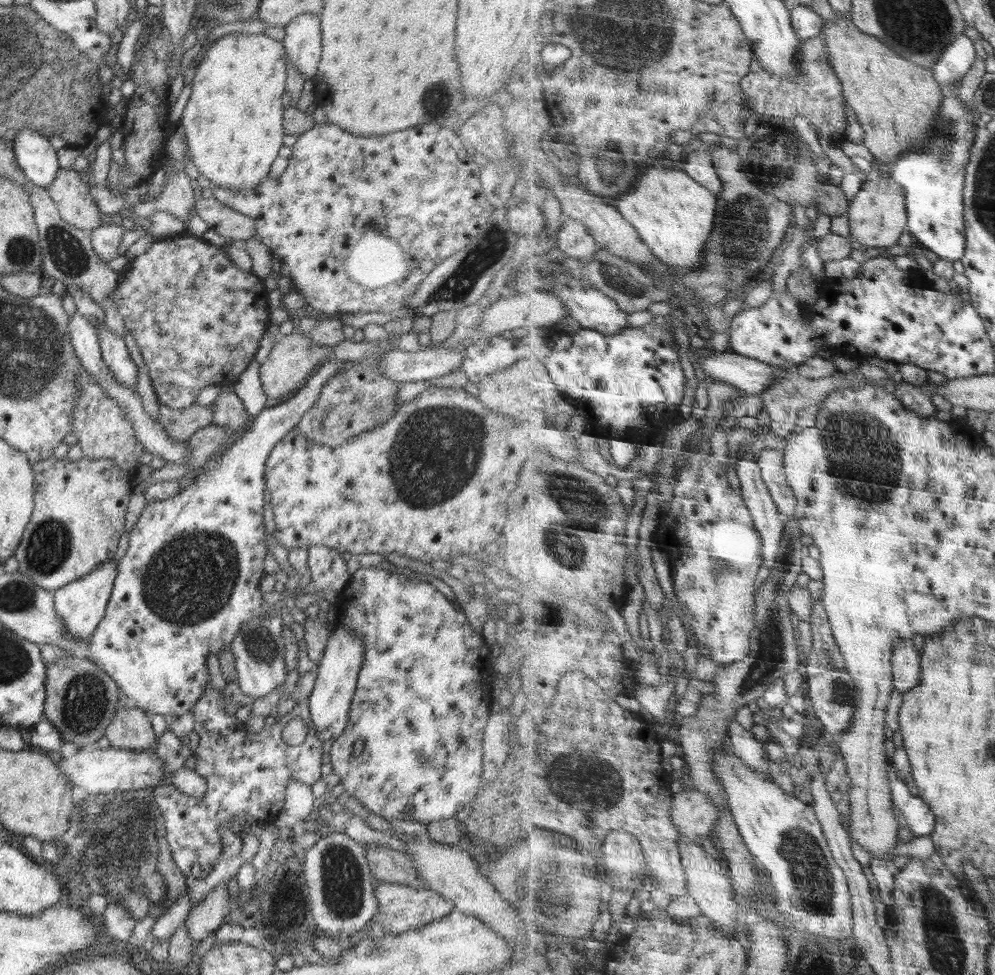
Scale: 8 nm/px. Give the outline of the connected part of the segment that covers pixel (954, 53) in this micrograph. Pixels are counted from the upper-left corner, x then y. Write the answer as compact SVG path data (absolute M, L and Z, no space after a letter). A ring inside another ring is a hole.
M964 33L950 44L932 70L940 85L961 86L978 57L974 39Z

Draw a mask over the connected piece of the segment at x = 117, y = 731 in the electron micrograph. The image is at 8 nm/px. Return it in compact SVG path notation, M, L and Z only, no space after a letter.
M131 705L119 708L106 727L105 736L112 747L131 751L153 750L157 737L152 730L152 716Z

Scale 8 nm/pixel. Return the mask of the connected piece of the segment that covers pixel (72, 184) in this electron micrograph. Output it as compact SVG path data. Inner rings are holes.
M60 167L56 178L45 189L56 203L60 217L76 228L91 231L110 221L92 199L86 174Z

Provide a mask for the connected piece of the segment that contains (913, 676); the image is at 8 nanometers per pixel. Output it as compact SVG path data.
M904 639L895 644L892 662L898 692L905 695L922 682L922 656L912 640Z

